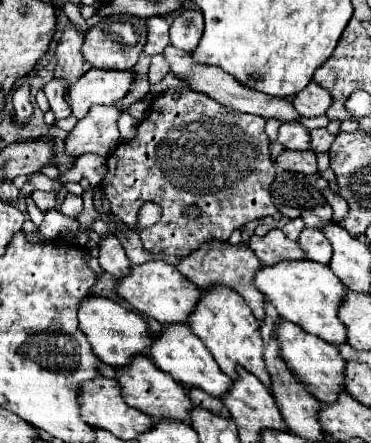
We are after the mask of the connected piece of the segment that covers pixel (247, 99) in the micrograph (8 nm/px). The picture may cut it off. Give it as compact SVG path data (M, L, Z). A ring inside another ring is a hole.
M165 47L163 51L163 59L169 63L169 71L181 79L185 85L189 85L193 91L199 91L199 93L205 93L209 95L211 99L215 99L217 103L229 107L229 109L237 109L237 111L243 111L243 113L253 113L253 115L261 115L265 119L269 117L275 117L279 121L297 121L299 119L299 113L291 107L291 103L283 101L283 99L275 99L267 93L259 93L255 89L249 89L245 87L243 83L239 83L235 77L231 77L227 71L215 67L215 65L203 65L203 63L197 63L193 59L193 53L189 51L179 51L177 47Z

